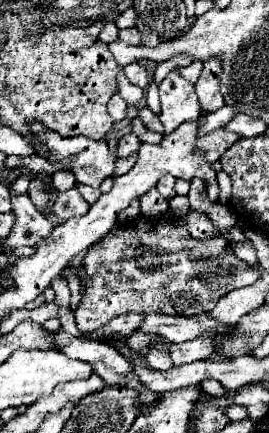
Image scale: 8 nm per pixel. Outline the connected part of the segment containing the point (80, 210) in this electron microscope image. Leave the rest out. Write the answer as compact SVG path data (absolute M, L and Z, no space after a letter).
M69 189L65 193L59 193L57 201L53 201L53 213L61 221L75 217L75 215L83 215L85 211L89 211L89 203L77 193L77 189Z

